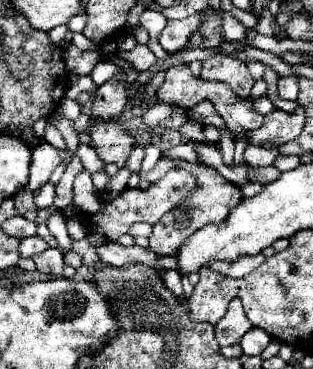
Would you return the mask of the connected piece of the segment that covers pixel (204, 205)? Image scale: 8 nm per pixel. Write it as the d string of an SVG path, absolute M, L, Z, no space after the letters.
M161 158L147 174L141 176L141 184L139 188L149 188L155 180L159 180L167 170L171 168L185 168L189 170L191 174L195 174L197 178L197 184L199 184L199 190L197 194L193 194L191 198L187 198L187 202L183 202L179 208L171 210L169 214L165 214L161 218L161 222L157 222L153 226L153 232L149 236L149 248L161 256L167 256L167 254L177 254L179 248L189 240L189 236L203 228L203 226L209 226L209 224L221 224L225 222L225 218L229 216L229 210L233 206L237 206L241 202L241 190L231 184L229 180L225 180L215 168L209 168L209 166L203 166L203 164L195 164L195 162L187 162L187 160L171 160L171 158Z

